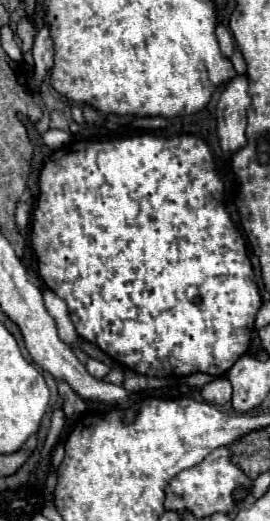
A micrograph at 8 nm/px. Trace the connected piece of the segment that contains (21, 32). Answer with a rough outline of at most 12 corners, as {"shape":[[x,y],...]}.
{"shape":[[22,19],[16,34],[23,39],[22,54],[31,50],[33,27],[30,21]]}

